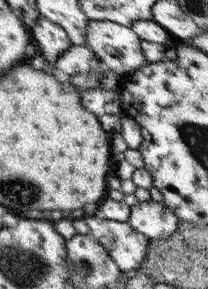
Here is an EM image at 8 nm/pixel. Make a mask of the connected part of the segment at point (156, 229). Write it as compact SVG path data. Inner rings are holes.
M152 199L139 201L130 206L127 224L143 236L151 239L166 239L177 230L178 218L164 203Z

